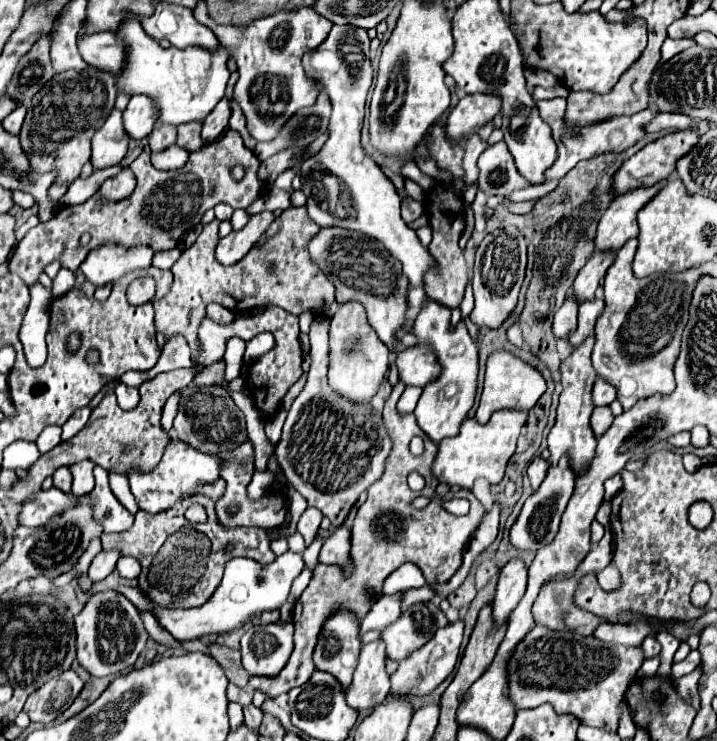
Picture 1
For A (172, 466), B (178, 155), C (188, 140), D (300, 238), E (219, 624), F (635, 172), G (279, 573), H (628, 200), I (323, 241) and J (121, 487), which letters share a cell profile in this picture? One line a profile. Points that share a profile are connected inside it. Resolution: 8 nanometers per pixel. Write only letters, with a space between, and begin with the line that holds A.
A
B
C
D
E G
F
H
I
J

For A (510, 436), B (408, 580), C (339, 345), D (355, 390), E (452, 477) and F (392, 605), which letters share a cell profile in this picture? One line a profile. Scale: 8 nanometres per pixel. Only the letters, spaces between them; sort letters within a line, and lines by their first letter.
A E
B
C D
F

